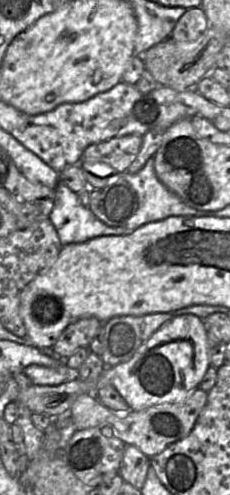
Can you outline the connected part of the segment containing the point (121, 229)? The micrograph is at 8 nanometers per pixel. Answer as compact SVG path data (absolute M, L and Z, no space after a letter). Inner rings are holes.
M62 182L55 188L55 205L49 219L62 247L100 236L129 234L125 226L112 227L100 221L89 208L81 204L78 195Z

